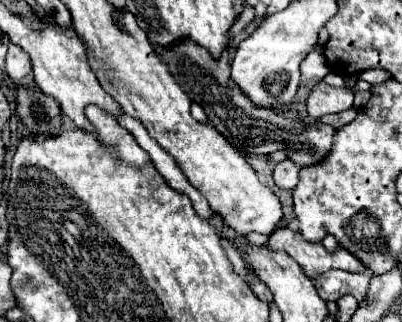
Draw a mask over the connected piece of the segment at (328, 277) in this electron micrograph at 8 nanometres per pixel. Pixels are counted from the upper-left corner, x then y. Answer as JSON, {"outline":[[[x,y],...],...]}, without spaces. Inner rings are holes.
{"outline":[[[330,270],[314,278],[314,288],[322,300],[338,300],[344,294],[352,294],[358,302],[368,300],[368,282],[370,274],[352,274],[344,270]]]}

